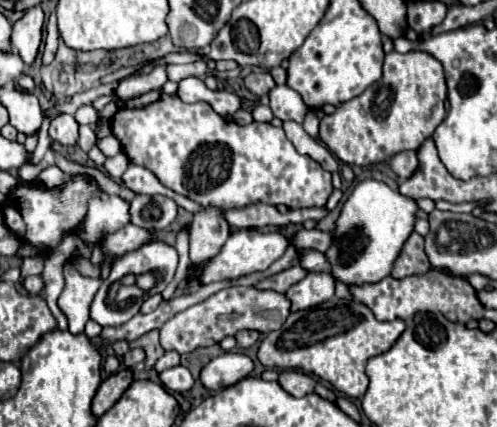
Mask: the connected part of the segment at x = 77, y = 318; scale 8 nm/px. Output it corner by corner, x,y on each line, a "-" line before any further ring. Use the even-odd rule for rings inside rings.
66,262
64,280
66,286
58,298
58,306
68,318
70,332
78,334
90,320
90,304
94,300
94,294
102,286
102,278
86,278
70,262

